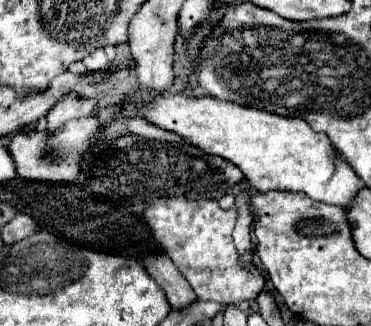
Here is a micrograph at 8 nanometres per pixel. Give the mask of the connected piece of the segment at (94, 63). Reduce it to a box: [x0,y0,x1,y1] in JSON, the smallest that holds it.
[83,50,109,70]

